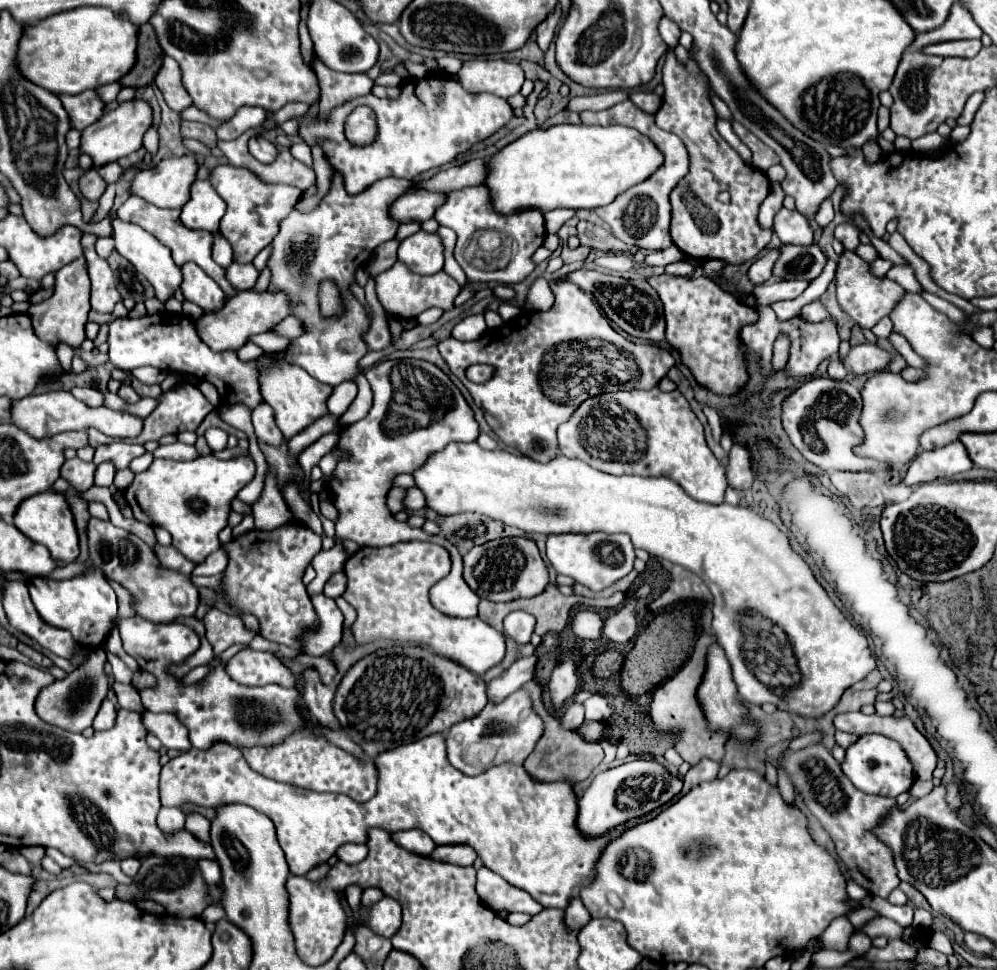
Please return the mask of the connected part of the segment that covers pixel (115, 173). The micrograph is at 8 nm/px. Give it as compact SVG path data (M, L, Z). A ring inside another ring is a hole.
M109 162L109 164L101 166L101 168L97 168L97 172L99 172L99 176L101 176L107 184L111 184L111 182L117 182L119 174L123 172L123 168L121 168L117 162Z

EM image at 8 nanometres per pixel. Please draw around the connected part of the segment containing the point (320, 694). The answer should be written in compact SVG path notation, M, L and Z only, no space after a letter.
M307 668L303 678L305 678L305 692L303 692L301 700L305 702L307 710L313 712L313 716L321 724L325 724L329 728L339 728L339 724L333 716L333 706L331 706L333 696L335 696L333 690L321 682L321 676L315 672L315 668Z

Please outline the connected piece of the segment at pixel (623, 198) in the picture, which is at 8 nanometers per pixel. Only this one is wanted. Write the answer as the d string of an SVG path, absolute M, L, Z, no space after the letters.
M625 100L621 104L615 104L613 108L601 110L601 112L581 112L581 124L585 124L585 126L613 126L613 124L629 126L629 128L639 130L643 136L647 136L661 150L665 160L647 180L631 186L629 190L619 194L611 204L595 208L595 214L599 218L603 218L613 228L613 234L629 246L639 246L639 248L645 248L645 250L669 248L673 244L671 232L669 232L669 228L671 228L669 194L689 170L689 156L687 156L683 142L675 134L657 128L653 116L639 110L631 100Z

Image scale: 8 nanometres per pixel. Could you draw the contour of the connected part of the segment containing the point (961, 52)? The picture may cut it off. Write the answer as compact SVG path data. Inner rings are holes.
M951 40L923 48L923 52L935 56L957 56L957 58L973 58L981 50L981 40Z

